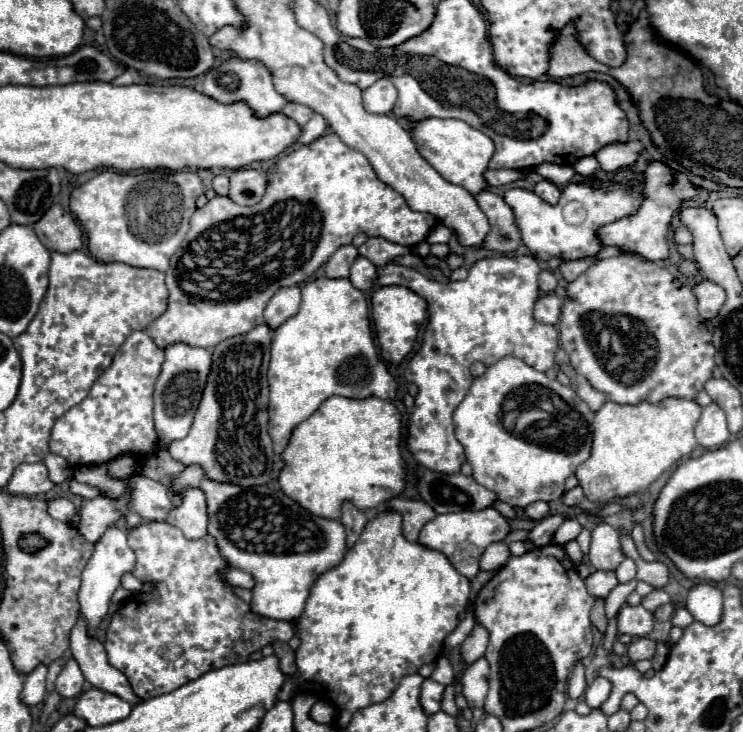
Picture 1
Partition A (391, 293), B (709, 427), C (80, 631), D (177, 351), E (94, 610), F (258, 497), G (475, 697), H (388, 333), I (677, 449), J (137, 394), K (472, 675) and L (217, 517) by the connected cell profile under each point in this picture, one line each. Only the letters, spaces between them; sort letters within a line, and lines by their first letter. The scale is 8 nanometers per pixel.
A H
B
C
D
E
F L
G K
I
J

